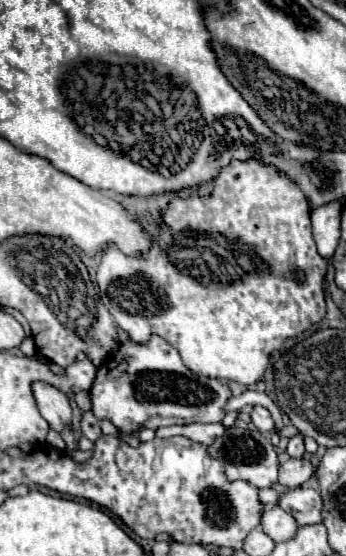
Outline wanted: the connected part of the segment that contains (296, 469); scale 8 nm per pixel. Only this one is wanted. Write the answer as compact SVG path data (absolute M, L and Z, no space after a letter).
M308 457L302 459L288 459L278 465L278 483L290 489L300 487L304 481L308 481L314 475L316 467L310 463Z

